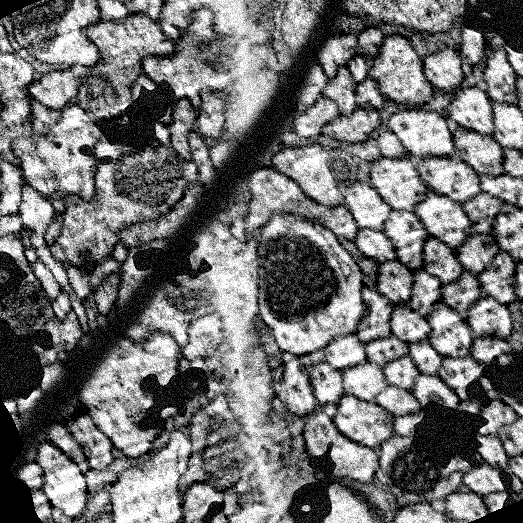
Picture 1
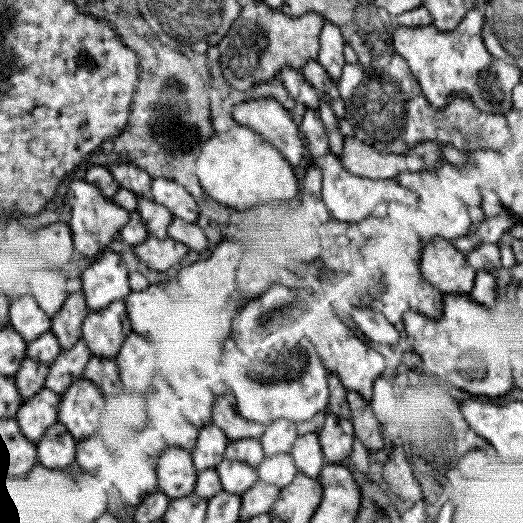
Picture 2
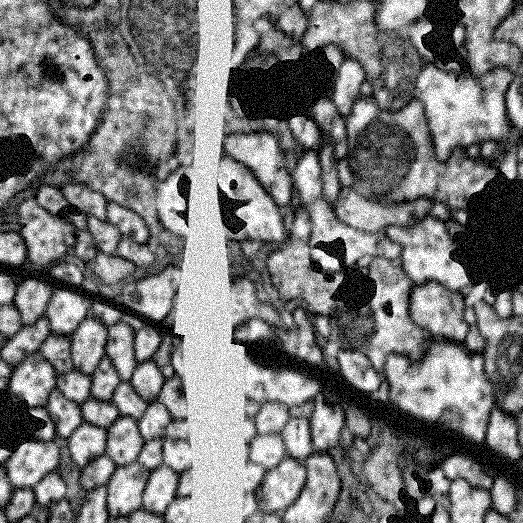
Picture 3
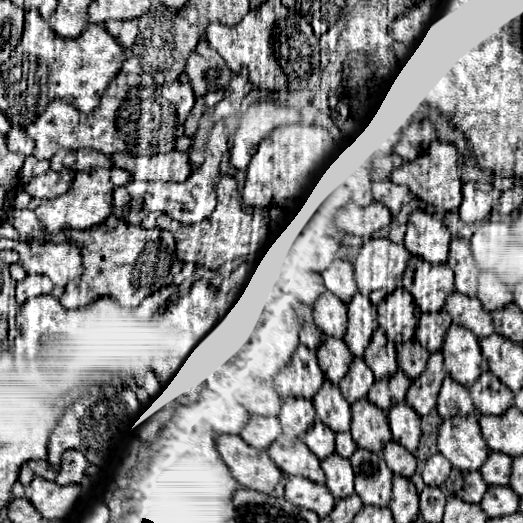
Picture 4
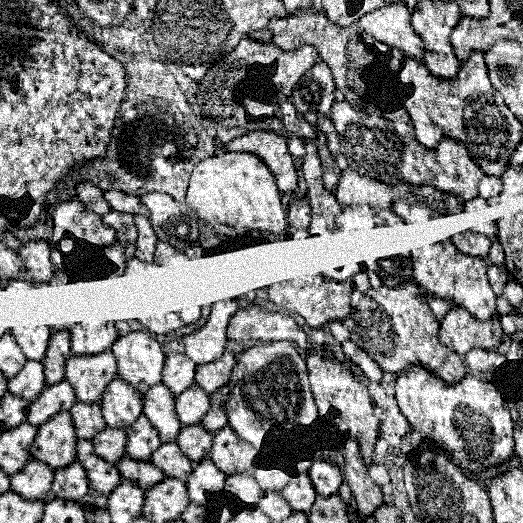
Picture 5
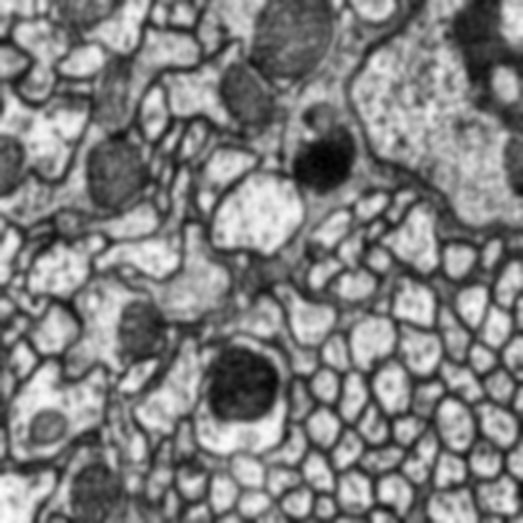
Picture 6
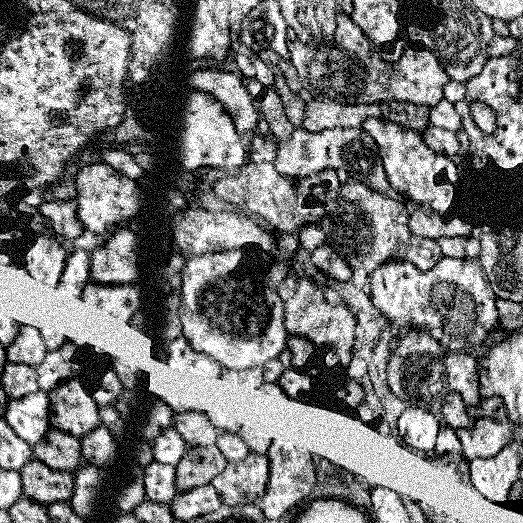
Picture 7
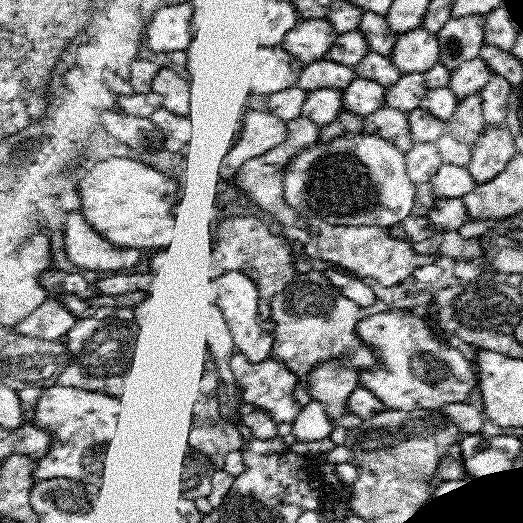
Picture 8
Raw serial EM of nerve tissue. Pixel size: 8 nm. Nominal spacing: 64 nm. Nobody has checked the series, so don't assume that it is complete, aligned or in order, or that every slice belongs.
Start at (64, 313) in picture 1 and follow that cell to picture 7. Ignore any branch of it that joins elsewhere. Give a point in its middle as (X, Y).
(454, 91)

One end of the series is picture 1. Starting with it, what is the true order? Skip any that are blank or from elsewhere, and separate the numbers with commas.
1, 3, 2, 6, 8, 4, 5, 7

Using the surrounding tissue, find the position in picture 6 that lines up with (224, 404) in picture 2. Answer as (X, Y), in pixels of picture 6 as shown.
(296, 429)

